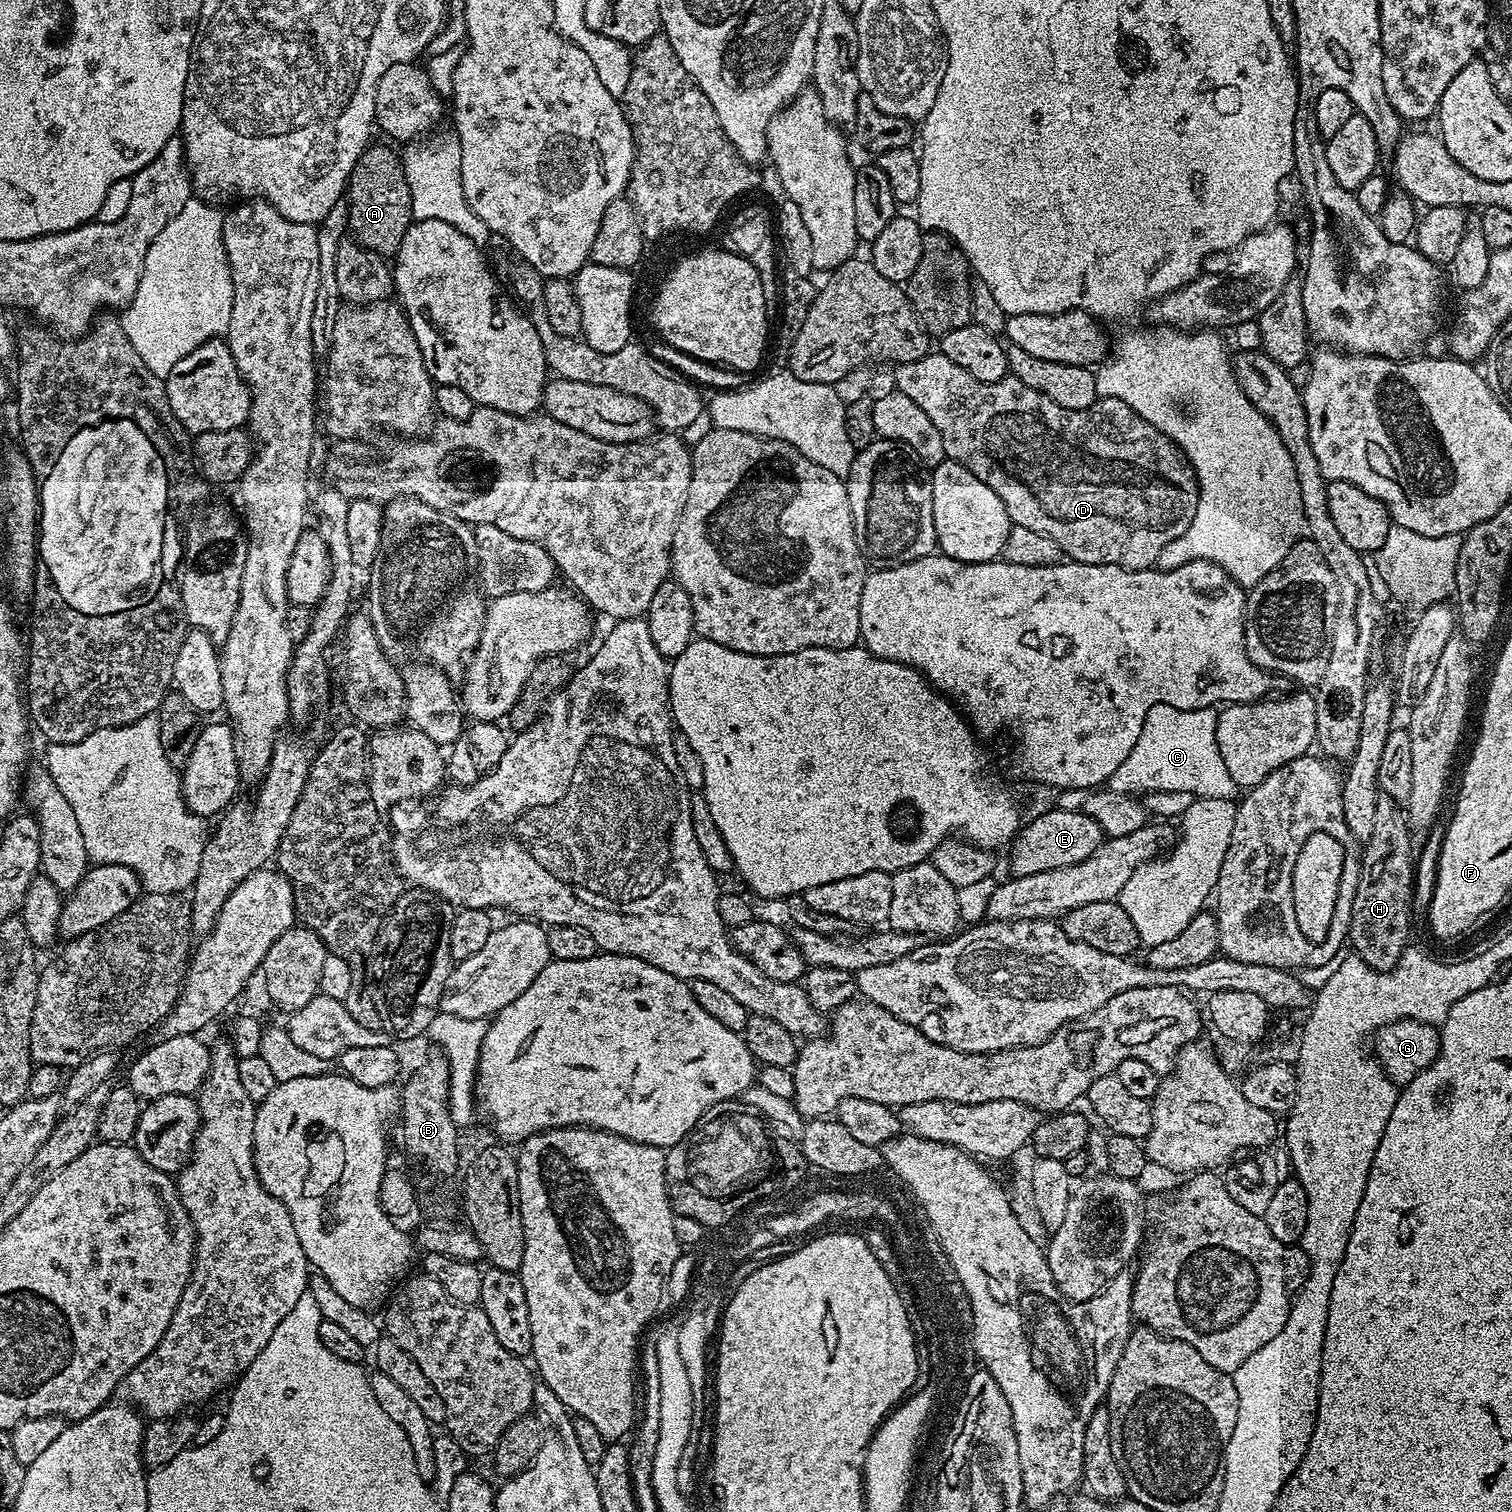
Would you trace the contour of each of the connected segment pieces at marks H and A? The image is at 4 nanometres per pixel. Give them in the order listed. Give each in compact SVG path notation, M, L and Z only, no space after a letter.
M1381 793L1375 816L1368 826L1366 839L1362 844L1360 858L1360 881L1354 894L1352 920L1348 923L1347 939L1353 944L1355 955L1361 956L1374 970L1390 972L1400 961L1404 949L1409 947L1408 924L1412 914L1412 890L1414 875L1414 852L1412 854L1412 834L1407 817L1401 805L1390 796Z
M369 145L355 164L346 185L348 227L353 240L385 258L395 257L413 221L411 198L401 159L384 146Z

